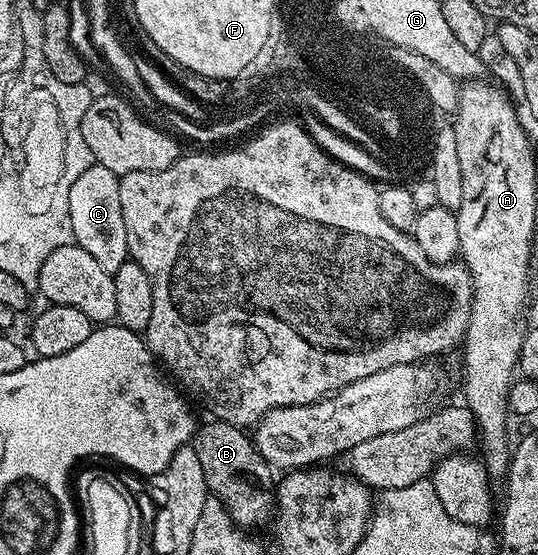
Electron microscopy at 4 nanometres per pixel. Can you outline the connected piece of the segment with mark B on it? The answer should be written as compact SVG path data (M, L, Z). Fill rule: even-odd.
M208 420L197 429L190 445L198 452L198 464L206 476L209 495L217 498L237 524L249 522L252 526L264 526L273 521L277 505L274 493L273 467L258 452L255 441L248 438L243 429L229 422Z

